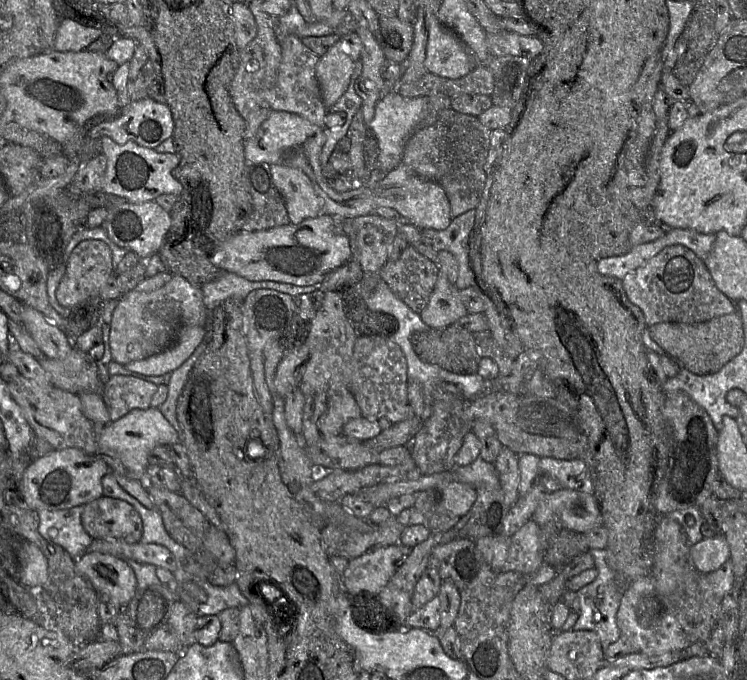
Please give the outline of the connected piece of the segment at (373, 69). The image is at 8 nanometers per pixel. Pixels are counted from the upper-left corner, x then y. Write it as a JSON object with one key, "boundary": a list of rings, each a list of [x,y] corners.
{"boundary":[[[358,25],[356,34],[362,42],[362,72],[356,80],[355,91],[362,99],[363,119],[368,128],[375,116],[376,105],[383,95],[382,68],[386,57],[374,34],[367,27]]]}

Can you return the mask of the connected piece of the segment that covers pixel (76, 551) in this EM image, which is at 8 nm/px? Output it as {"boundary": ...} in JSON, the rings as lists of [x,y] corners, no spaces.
{"boundary":[[[84,505],[57,511],[37,511],[40,534],[64,548],[74,559],[86,552],[94,541],[82,524],[83,509]]]}

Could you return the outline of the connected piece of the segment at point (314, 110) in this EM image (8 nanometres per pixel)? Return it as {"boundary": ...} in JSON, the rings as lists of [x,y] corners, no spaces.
{"boundary":[[[297,35],[280,38],[281,63],[275,85],[263,92],[263,98],[270,108],[299,115],[314,125],[325,127],[326,107],[316,76],[319,57],[314,54]]]}

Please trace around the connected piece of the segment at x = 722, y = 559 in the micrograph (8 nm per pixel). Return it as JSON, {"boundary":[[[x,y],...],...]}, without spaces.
{"boundary":[[[723,533],[704,537],[691,547],[691,560],[699,573],[710,573],[731,559],[730,547]]]}

